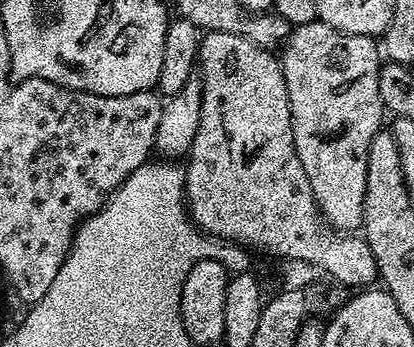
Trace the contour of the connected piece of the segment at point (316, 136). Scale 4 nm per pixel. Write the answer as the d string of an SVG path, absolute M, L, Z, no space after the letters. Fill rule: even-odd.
M314 20L292 26L281 51L279 60L283 79L287 83L295 151L299 155L299 163L303 163L303 171L307 171L317 208L334 229L360 230L364 219L363 195L367 191L367 151L371 151L371 139L382 132L381 120L387 117L386 107L379 95L382 50L378 42L366 33L339 31L327 23Z

